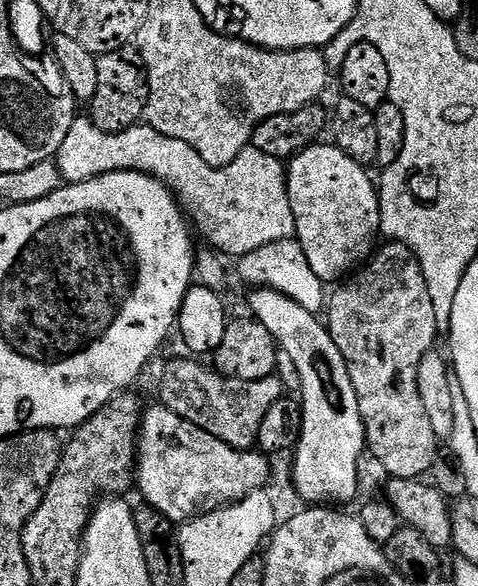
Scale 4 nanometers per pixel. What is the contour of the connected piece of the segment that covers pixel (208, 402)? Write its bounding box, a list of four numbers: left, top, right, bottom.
[158,360,284,449]

